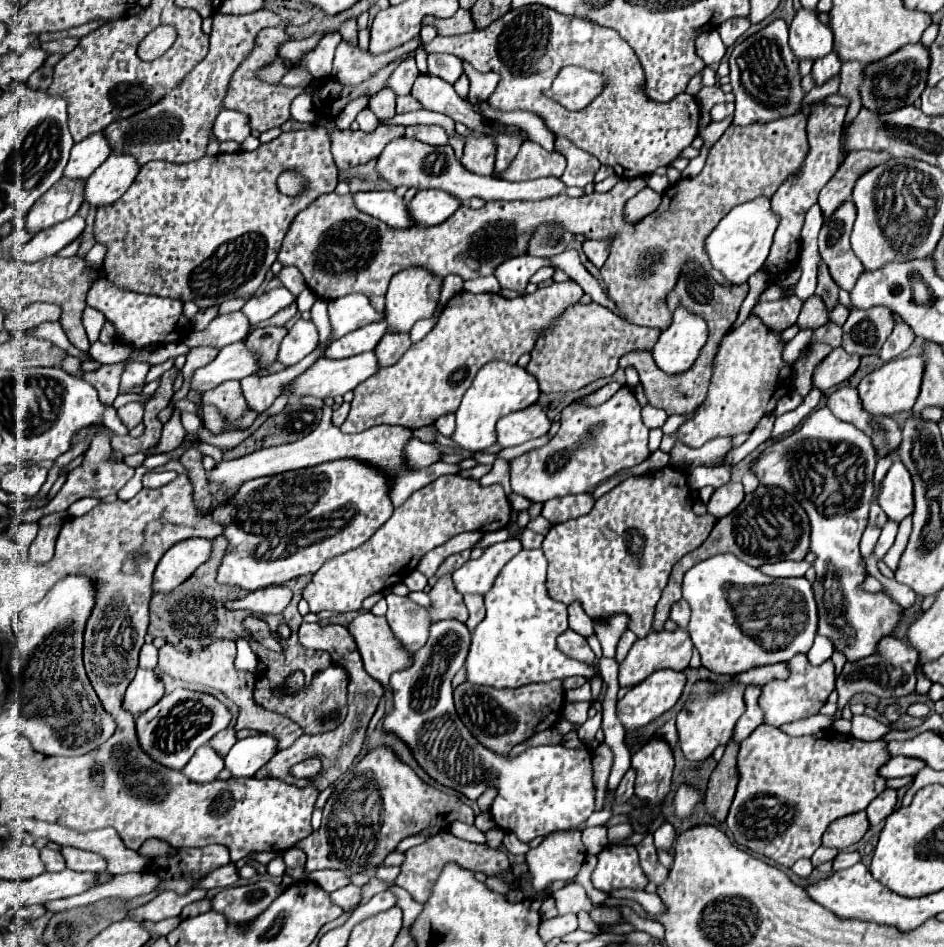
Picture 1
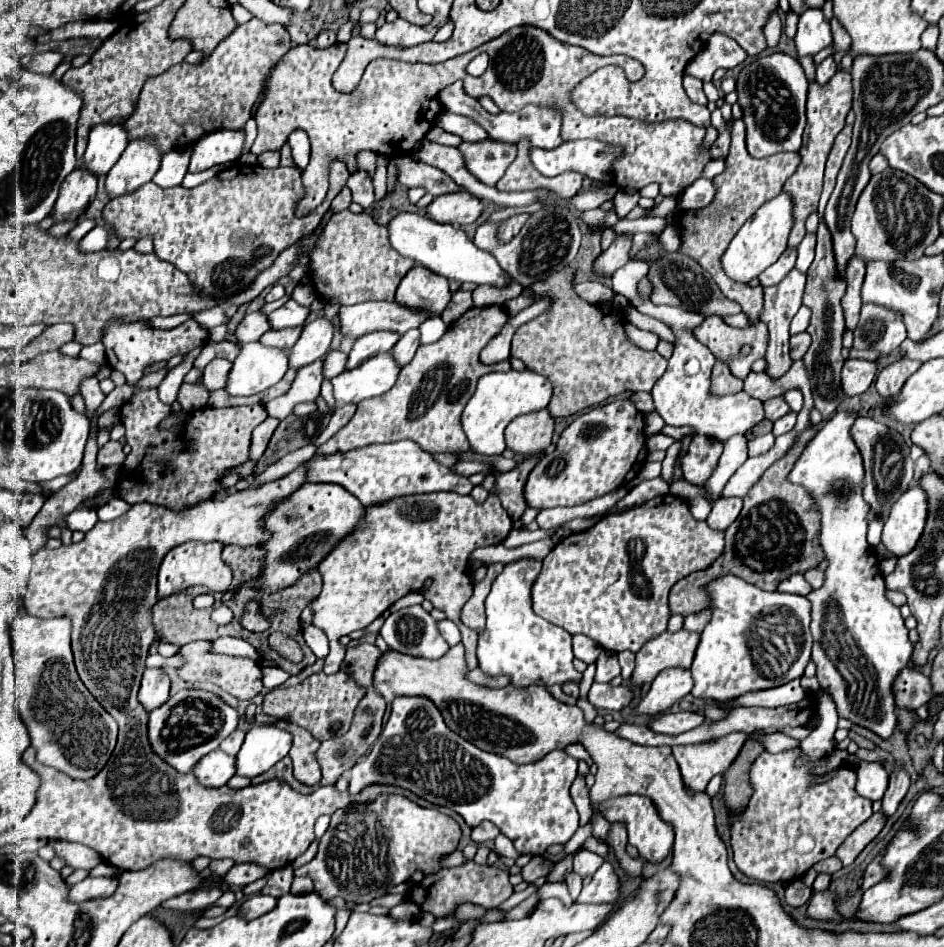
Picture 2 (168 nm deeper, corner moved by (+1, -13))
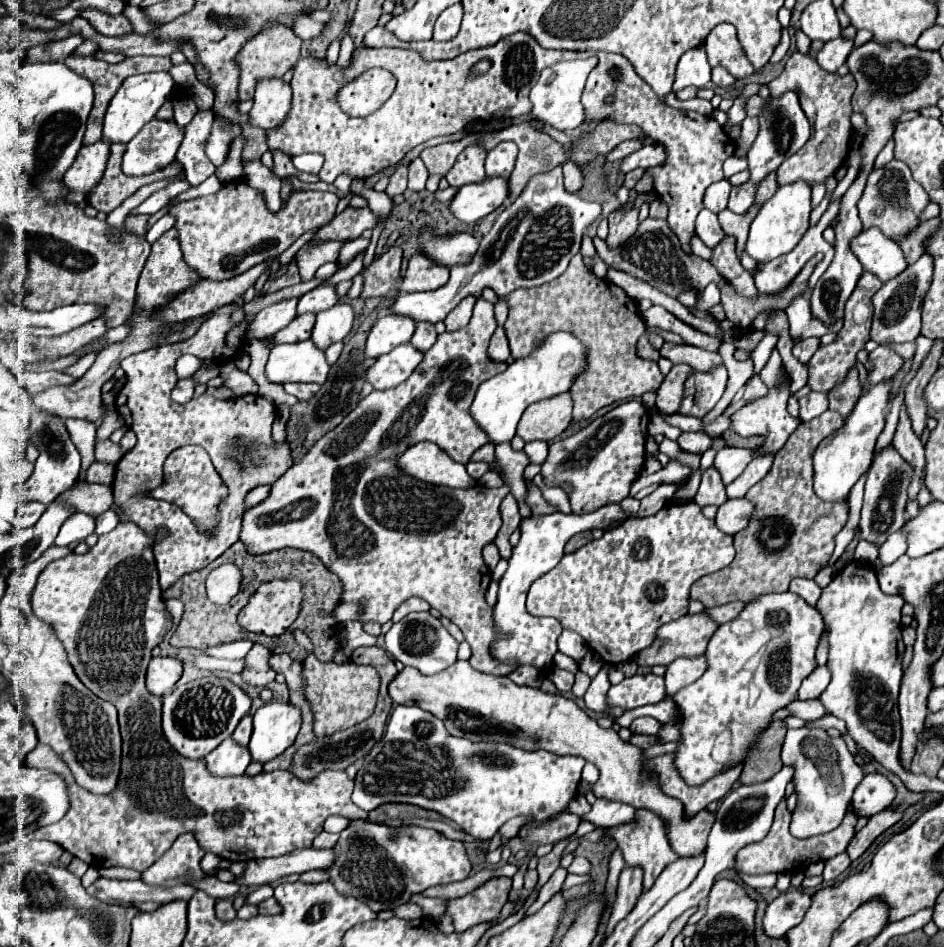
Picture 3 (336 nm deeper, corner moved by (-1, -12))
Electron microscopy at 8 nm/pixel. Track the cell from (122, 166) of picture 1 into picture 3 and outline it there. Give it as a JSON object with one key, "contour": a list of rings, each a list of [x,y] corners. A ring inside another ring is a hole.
{"contour":[[[152,119],[126,145],[122,157],[122,171],[128,177],[142,177],[156,173],[170,165],[184,139],[184,129],[176,123]]]}

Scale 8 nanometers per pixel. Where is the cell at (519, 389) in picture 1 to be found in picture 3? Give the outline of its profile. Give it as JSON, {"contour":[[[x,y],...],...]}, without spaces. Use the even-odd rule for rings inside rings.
{"contour":[[[552,333],[536,353],[516,359],[504,373],[486,379],[476,393],[476,399],[470,407],[470,415],[476,425],[488,435],[492,443],[512,441],[516,435],[516,425],[524,409],[536,401],[566,393],[572,385],[572,379],[584,369],[584,347],[570,333]]]}

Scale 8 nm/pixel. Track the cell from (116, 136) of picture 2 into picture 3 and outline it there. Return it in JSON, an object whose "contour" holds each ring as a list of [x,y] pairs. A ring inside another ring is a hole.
{"contour":[[[144,73],[144,75],[128,77],[108,105],[108,111],[104,117],[102,139],[108,141],[110,145],[114,145],[114,143],[126,145],[148,121],[154,119],[156,111],[168,101],[168,97],[172,93],[172,85],[174,85],[174,81],[172,81],[170,73]]]}

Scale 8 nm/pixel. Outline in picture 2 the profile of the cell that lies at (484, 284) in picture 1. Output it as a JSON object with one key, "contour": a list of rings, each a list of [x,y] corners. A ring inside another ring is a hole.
{"contour":[[[418,264],[408,270],[396,292],[396,300],[404,306],[434,310],[434,316],[438,316],[446,308],[450,298],[452,294],[448,280],[438,274],[430,274],[430,270]]]}

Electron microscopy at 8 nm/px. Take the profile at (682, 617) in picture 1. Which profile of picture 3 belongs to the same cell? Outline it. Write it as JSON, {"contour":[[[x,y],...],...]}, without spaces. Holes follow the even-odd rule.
{"contour":[[[734,601],[734,603],[726,603],[726,605],[720,605],[720,607],[712,607],[712,609],[704,609],[704,613],[712,619],[712,621],[716,621],[718,625],[722,625],[722,623],[728,623],[728,621],[732,621],[740,611],[742,611],[742,607],[744,607],[744,603],[742,601]]]}

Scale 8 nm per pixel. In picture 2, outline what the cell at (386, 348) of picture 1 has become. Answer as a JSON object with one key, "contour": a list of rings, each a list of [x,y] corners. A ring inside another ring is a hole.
{"contour":[[[408,330],[406,334],[402,334],[402,338],[392,348],[394,356],[398,358],[398,364],[406,366],[414,358],[418,346],[420,346],[420,332],[418,330]]]}

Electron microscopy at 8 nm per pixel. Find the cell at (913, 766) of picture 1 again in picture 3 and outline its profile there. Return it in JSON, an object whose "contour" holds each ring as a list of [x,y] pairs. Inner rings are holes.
{"contour":[[[868,773],[856,787],[856,793],[852,797],[852,807],[854,811],[864,817],[864,815],[876,815],[882,809],[886,809],[896,797],[894,785],[880,773]]]}

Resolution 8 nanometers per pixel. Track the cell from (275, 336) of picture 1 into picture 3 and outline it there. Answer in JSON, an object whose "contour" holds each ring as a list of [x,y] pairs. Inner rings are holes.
{"contour":[[[304,313],[298,315],[288,327],[280,329],[274,335],[276,343],[298,343],[298,341],[306,341],[312,333],[312,325],[314,325],[314,315],[312,313]]]}

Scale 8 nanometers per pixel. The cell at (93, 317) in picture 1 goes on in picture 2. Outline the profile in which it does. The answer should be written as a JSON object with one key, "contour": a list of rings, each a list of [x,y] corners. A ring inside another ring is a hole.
{"contour":[[[96,342],[92,346],[84,346],[78,356],[86,358],[90,362],[102,362],[104,360],[104,346],[102,346],[102,342]]]}

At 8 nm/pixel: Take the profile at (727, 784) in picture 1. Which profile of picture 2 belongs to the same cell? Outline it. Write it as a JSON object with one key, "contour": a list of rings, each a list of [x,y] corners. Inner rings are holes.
{"contour":[[[748,738],[734,760],[734,766],[724,774],[724,796],[726,796],[726,806],[732,812],[742,810],[750,796],[752,796],[752,784],[750,784],[750,766],[752,762],[764,752],[764,744],[758,740]]]}

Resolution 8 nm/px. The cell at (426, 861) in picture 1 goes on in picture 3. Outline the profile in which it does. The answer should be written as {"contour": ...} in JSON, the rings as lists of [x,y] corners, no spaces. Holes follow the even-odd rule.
{"contour":[[[492,877],[472,893],[448,899],[446,915],[452,917],[456,931],[466,931],[482,921],[494,921],[502,905],[508,901],[510,889],[512,889],[510,877]]]}

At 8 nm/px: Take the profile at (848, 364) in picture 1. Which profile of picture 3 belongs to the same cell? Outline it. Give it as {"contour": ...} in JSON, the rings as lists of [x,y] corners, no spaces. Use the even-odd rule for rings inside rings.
{"contour":[[[884,345],[876,347],[868,355],[868,361],[872,363],[872,369],[868,371],[868,383],[870,385],[878,385],[880,381],[890,379],[900,369],[900,365],[904,363],[904,359],[900,355],[896,355],[894,351],[890,351]]]}

